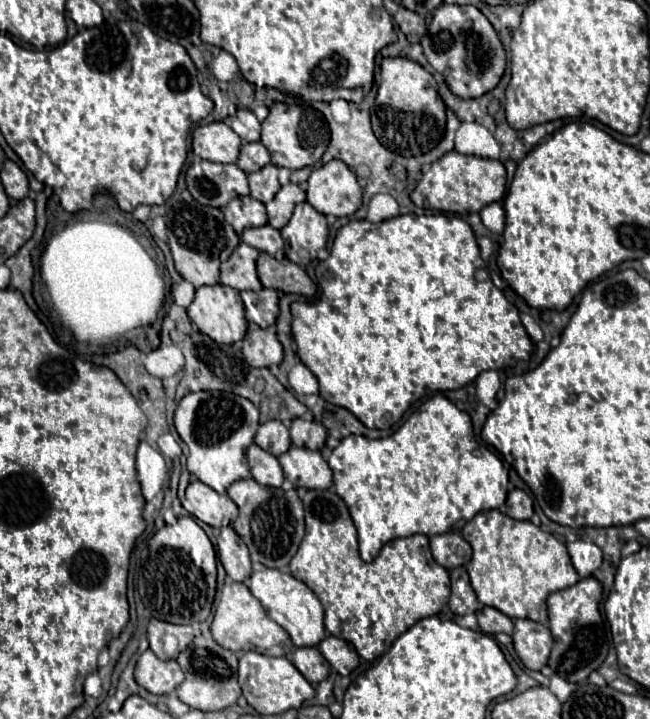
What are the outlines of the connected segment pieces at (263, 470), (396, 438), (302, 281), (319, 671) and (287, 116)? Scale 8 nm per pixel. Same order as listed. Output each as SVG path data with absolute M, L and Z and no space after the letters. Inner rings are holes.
M251 445L247 449L247 461L251 467L251 475L257 483L269 485L269 487L281 487L283 483L283 469L275 455L267 453L265 449L259 449L259 445Z
M433 395L427 399L389 437L369 439L363 435L349 435L341 439L329 457L329 467L335 477L337 495L347 503L357 527L359 553L363 561L373 561L385 543L399 537L409 537L415 533L431 537L459 531L479 511L499 509L507 497L507 471L501 459L475 441L471 417L443 395Z
M261 253L257 259L257 273L263 287L277 289L283 293L297 293L311 297L317 291L317 285L309 279L305 269L291 263L287 257L277 261L275 257Z
M301 647L301 649L295 649L295 653L293 653L293 665L311 683L319 683L319 681L327 679L327 675L329 675L327 659L319 653L317 647Z
M273 103L269 109L267 119L263 121L261 131L261 143L271 153L271 161L277 167L287 169L303 169L313 163L317 163L327 145L329 145L329 131L325 117L313 109L313 107L301 107L301 105L287 105L287 103ZM321 133L321 135L317 135Z

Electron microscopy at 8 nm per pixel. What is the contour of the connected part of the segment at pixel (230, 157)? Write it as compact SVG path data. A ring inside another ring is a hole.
M221 121L201 125L193 131L193 153L213 163L237 163L241 151L239 135Z

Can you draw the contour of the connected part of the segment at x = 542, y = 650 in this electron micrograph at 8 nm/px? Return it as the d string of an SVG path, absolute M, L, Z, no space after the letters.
M515 619L513 645L523 665L539 671L543 665L547 665L553 647L553 637L543 623L531 619Z

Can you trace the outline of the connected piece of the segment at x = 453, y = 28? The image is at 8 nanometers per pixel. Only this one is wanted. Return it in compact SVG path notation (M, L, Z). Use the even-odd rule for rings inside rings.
M443 3L439 9L435 9L433 21L427 29L427 35L421 39L421 45L427 61L433 67L443 67L449 89L461 99L481 97L483 93L491 91L505 71L505 49L489 19L473 5Z

